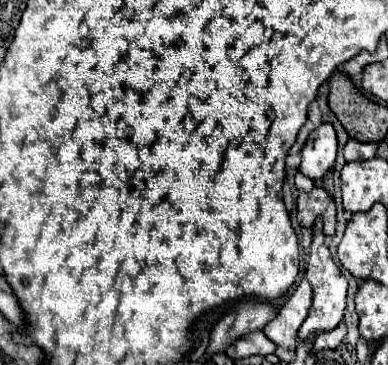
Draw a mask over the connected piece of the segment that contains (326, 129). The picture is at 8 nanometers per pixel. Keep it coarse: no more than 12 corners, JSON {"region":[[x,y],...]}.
{"region":[[324,122],[308,136],[298,170],[318,180],[334,166],[336,132]]}

